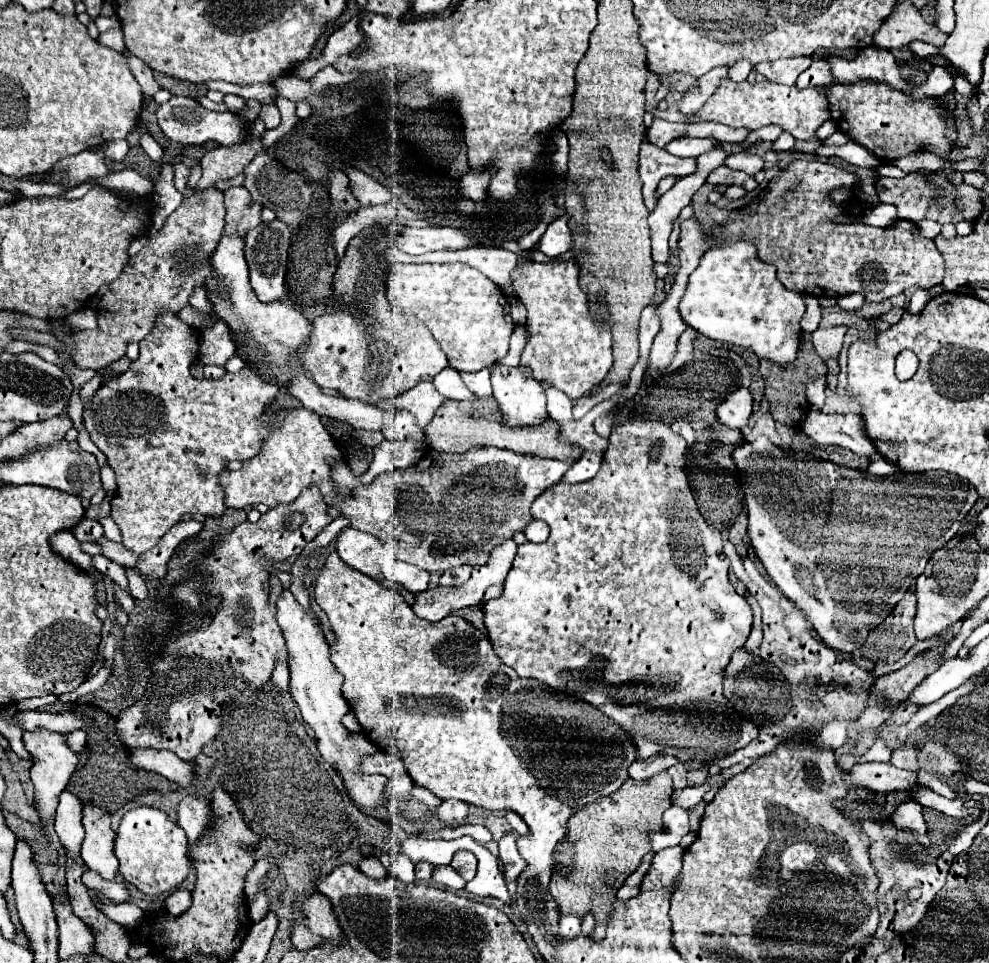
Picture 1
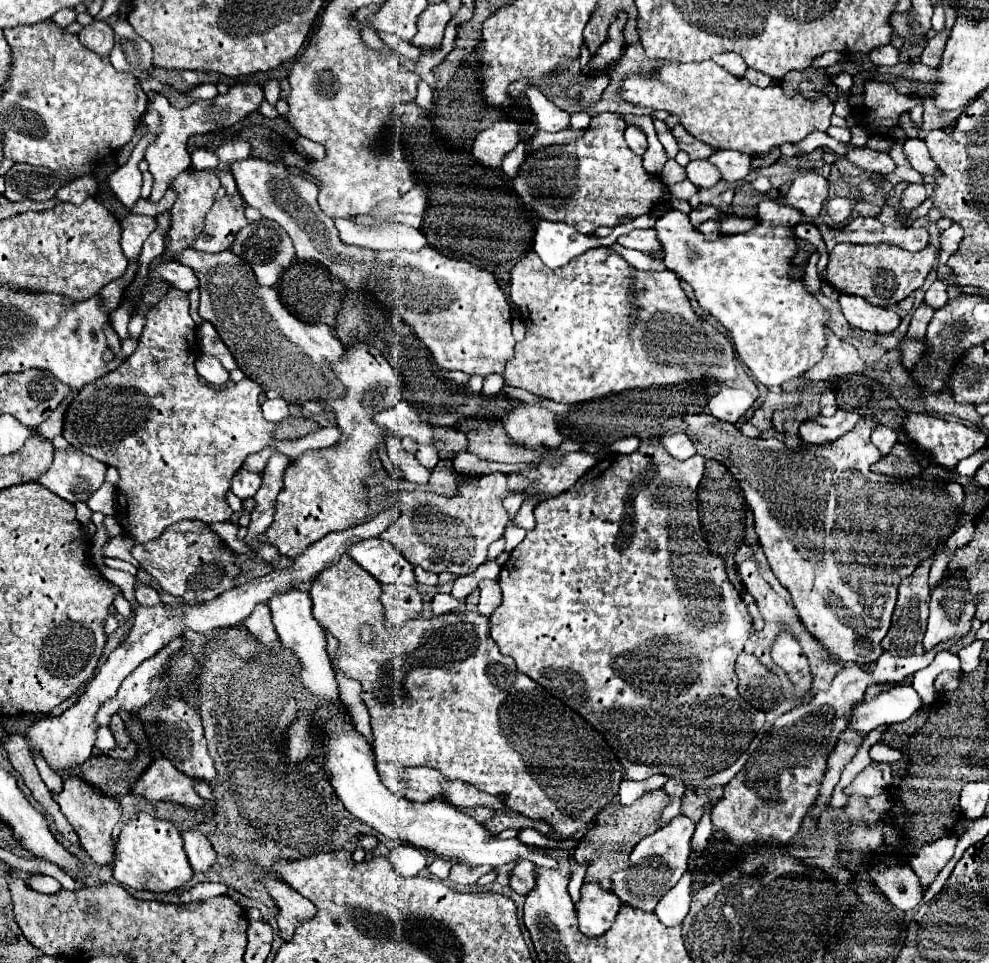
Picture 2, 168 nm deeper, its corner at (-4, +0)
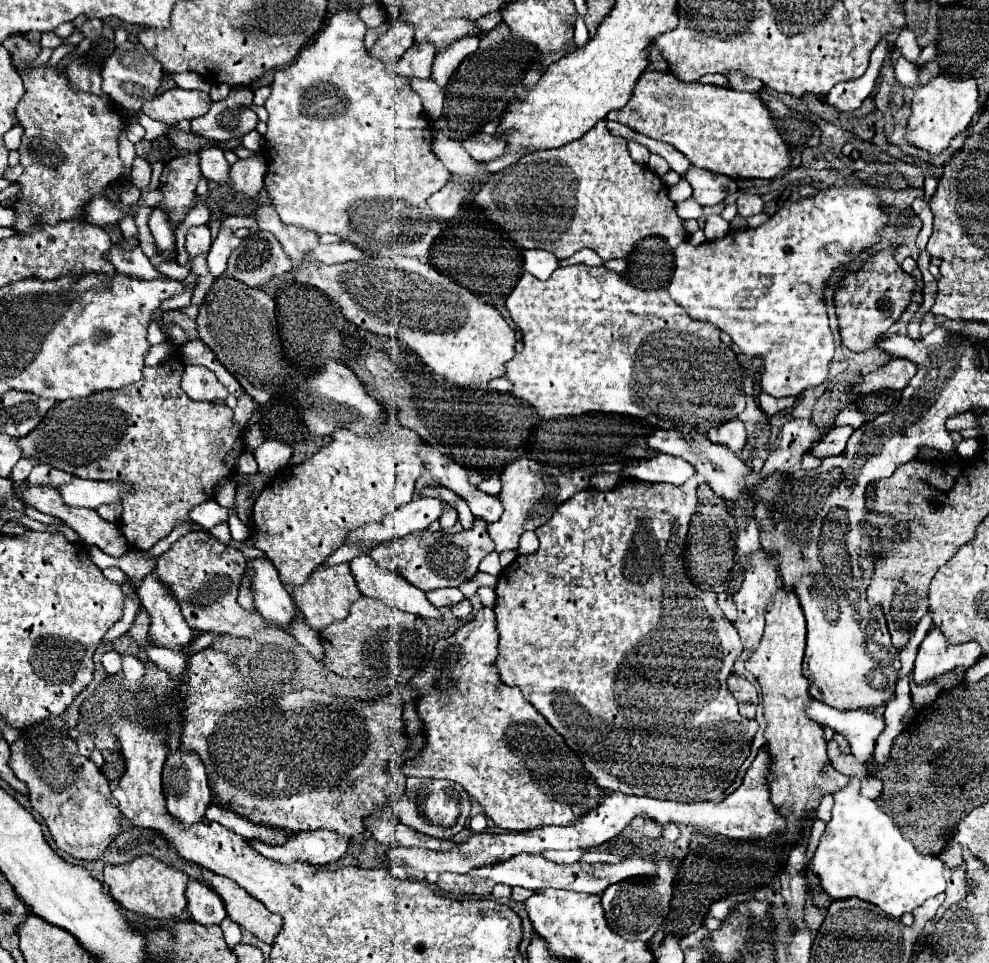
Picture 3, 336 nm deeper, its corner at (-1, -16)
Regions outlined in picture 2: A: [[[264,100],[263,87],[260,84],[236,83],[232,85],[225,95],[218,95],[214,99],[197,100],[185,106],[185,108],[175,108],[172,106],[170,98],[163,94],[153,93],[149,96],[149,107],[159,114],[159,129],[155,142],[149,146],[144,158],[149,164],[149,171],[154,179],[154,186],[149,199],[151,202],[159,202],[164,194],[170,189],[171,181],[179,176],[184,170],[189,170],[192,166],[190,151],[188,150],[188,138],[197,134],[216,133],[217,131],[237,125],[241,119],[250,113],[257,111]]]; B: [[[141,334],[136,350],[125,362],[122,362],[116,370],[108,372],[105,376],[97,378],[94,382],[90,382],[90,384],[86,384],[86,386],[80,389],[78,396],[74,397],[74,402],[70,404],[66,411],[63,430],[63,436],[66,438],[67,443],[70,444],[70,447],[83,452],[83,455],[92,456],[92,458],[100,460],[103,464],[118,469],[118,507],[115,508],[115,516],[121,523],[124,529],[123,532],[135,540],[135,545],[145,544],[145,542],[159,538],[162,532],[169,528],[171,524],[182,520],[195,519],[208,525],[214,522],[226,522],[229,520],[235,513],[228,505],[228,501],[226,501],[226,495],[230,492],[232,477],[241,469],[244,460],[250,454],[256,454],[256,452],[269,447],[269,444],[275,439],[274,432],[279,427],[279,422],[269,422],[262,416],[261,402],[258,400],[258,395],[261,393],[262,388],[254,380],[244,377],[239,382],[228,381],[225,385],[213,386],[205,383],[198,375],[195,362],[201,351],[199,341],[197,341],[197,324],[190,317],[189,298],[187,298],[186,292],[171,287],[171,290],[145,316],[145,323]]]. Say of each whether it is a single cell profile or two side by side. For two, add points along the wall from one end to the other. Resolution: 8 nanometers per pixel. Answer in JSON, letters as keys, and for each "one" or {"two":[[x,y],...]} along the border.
{"A":"one","B":"one"}

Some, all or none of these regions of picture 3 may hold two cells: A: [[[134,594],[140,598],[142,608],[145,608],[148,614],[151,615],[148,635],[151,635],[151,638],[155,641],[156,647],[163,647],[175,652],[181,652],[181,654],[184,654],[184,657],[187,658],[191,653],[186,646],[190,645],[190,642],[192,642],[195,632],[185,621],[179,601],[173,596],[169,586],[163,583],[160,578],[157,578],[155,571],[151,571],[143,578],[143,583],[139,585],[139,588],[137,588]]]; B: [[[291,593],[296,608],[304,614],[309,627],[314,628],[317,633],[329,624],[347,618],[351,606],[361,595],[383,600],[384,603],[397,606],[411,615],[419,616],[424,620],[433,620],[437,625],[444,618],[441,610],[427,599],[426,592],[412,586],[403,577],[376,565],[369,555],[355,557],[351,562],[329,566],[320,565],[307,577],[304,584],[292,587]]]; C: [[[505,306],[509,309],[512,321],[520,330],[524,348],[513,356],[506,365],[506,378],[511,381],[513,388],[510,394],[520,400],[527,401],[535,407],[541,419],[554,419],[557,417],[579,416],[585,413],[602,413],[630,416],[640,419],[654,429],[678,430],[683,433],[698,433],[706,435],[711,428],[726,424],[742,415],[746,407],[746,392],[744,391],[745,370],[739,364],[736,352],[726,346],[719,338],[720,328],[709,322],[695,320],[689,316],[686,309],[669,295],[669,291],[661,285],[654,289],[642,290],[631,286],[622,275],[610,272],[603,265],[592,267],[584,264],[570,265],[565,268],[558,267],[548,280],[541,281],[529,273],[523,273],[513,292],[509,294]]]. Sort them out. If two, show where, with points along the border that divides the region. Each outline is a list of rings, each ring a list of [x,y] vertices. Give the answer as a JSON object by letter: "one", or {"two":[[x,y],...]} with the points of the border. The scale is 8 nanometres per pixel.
{"A":"one","B":{"two":[[350,562],[350,571],[361,594]]},"C":"one"}

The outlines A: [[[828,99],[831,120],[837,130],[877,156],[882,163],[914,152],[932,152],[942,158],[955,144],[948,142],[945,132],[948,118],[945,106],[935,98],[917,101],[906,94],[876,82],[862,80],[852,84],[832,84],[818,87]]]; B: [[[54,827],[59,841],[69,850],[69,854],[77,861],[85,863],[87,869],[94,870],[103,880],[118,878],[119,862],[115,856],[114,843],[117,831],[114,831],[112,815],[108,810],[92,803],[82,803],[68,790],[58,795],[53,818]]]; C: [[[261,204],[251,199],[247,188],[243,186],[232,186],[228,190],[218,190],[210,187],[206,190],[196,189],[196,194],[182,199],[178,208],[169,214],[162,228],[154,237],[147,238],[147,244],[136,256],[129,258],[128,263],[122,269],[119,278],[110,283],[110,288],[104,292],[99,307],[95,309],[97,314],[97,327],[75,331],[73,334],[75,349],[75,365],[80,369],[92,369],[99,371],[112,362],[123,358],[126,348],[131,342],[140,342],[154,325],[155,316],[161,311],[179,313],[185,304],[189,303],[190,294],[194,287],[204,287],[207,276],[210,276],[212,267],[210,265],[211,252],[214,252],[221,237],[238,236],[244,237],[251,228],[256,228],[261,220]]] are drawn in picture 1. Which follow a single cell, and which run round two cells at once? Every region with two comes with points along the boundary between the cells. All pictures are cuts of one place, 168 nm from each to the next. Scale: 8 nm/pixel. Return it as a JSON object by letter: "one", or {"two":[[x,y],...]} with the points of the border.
{"A":"one","B":{"two":[[82,803],[80,811],[84,834],[79,848],[82,861]]},"C":{"two":[[223,192],[222,205],[225,209],[222,217],[221,236]]}}

